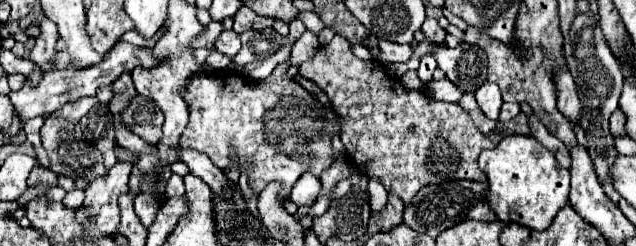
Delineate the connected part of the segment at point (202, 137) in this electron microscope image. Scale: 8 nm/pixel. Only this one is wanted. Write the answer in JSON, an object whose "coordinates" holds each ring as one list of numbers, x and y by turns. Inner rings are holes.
{"coordinates":[[280,64,268,78,264,86,248,84,248,80,240,78,237,74,204,74,194,76,188,80,184,90,184,100,188,102,190,120,180,136,180,146,188,146,194,150,204,152,218,168,230,168,228,148,234,146,238,152,238,158,250,158,252,164,248,168,250,182,280,182,282,194,288,196,292,186,298,182,298,178,304,172,312,172,320,178,324,170,332,166,332,136,340,134,340,120,334,120,332,110,324,108,316,98,312,98,310,92,306,92,300,84,296,84,292,78,280,76]]}

